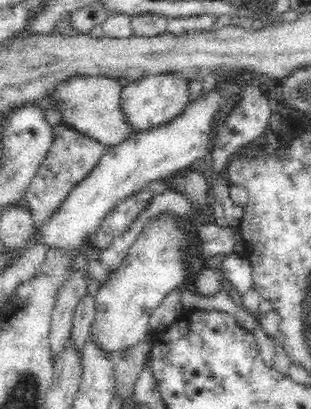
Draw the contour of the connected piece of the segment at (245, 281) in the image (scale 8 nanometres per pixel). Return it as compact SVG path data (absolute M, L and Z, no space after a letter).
M226 253L219 257L218 262L225 271L227 284L235 288L240 296L253 287L253 265L246 253L243 254L243 257L240 256L240 253Z

